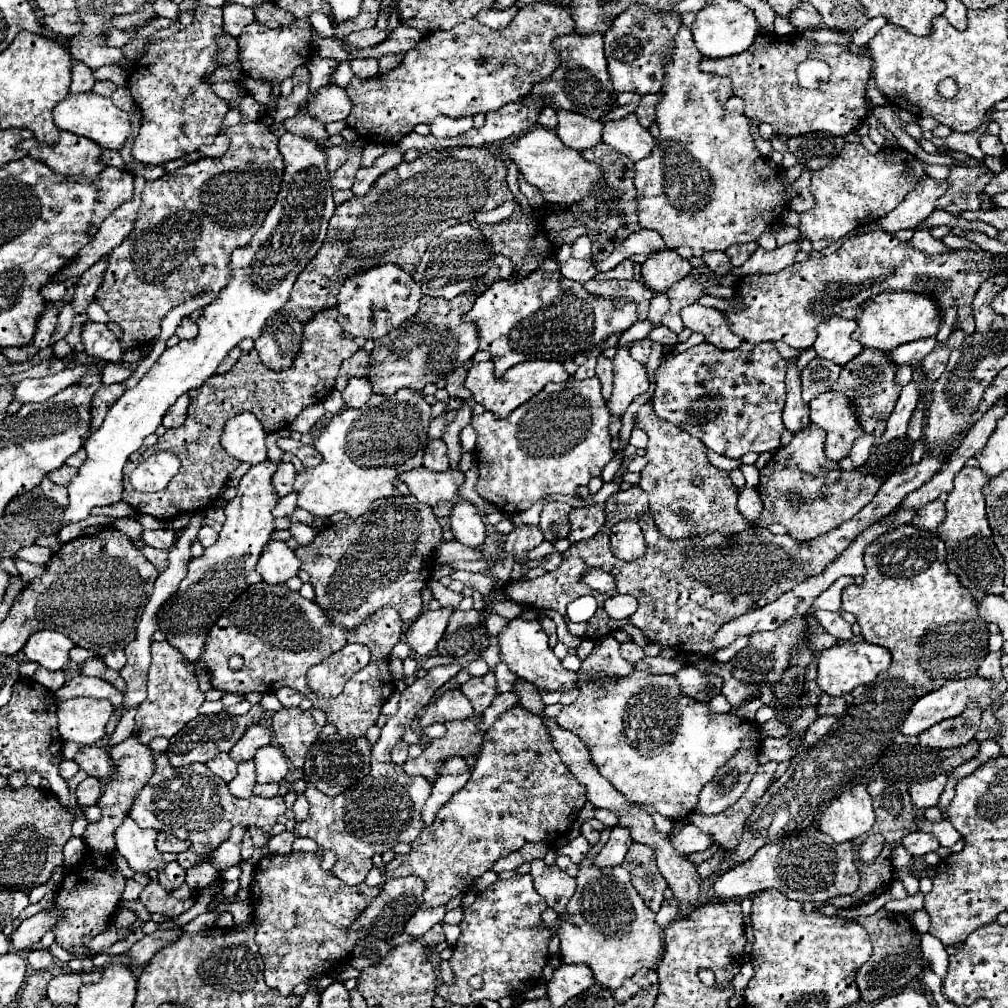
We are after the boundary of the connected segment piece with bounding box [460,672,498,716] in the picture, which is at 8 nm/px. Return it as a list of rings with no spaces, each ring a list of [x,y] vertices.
[[[488,672],[482,678],[470,678],[468,682],[464,682],[460,686],[460,692],[472,702],[474,714],[482,714],[490,702],[498,696],[498,688],[496,688],[496,678],[492,672]]]

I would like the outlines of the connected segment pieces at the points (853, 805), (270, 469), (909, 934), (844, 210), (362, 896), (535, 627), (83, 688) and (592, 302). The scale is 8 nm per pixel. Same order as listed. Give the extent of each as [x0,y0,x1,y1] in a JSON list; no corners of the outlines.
[[820,785,874,842],[160,460,278,662],[856,908,928,1002],[800,142,924,252],[250,852,380,996],[498,618,590,692],[56,676,124,735],[466,258,638,376]]

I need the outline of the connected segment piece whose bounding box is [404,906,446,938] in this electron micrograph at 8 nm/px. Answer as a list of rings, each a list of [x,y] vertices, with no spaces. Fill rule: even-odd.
[[[440,906],[440,908],[434,908],[434,910],[416,910],[416,914],[408,920],[408,924],[404,926],[404,932],[414,936],[414,938],[420,938],[422,934],[426,934],[434,924],[442,922],[444,920],[444,912],[446,908]]]

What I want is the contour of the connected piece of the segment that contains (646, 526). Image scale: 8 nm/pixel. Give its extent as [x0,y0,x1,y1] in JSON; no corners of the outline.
[504,450,940,656]

